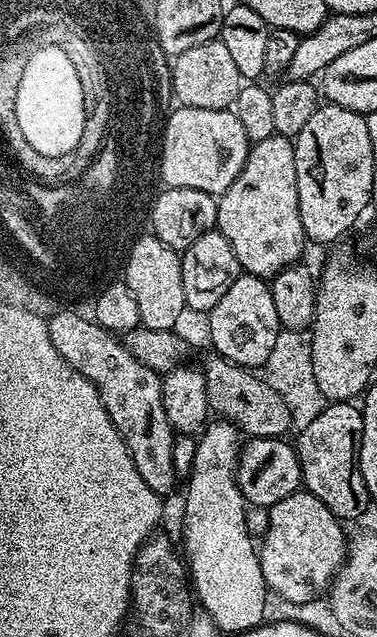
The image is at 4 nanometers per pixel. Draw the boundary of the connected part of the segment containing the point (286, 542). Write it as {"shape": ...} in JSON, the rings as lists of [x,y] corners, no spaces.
{"shape":[[[301,490],[282,498],[273,508],[267,509],[268,529],[264,532],[264,541],[259,541],[262,578],[266,578],[269,593],[281,595],[290,602],[304,603],[321,599],[329,591],[336,571],[344,563],[346,555],[345,525],[314,494]]]}

